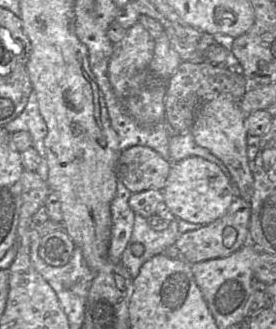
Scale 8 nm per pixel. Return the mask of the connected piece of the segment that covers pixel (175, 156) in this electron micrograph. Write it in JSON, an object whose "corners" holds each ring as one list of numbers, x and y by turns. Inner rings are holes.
{"corners":[[191,131,185,133,173,133,170,135,169,155,172,163,178,162,190,156,198,156,217,164,224,175,228,178,229,183,232,186,234,196,239,196,238,187,225,164,219,158,214,156,209,150,198,146,195,143]]}

